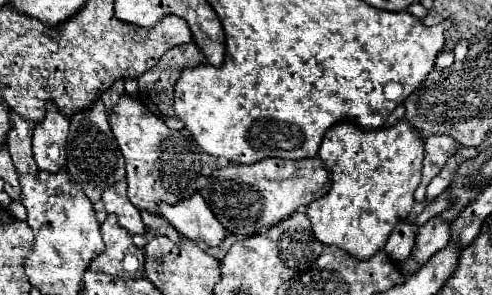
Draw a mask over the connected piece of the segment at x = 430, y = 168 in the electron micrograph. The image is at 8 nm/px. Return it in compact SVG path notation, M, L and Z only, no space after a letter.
M433 135L425 141L425 167L423 167L423 181L415 190L414 198L418 202L425 200L429 181L443 169L449 155L455 151L457 141L449 139L449 135Z

